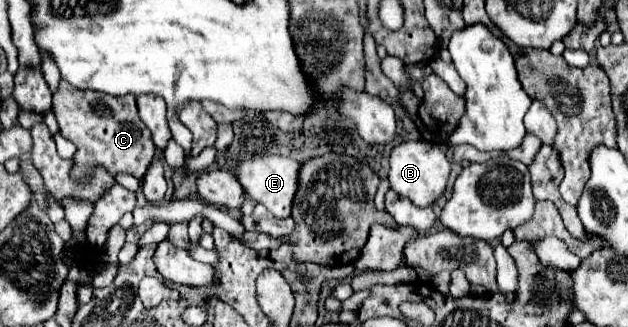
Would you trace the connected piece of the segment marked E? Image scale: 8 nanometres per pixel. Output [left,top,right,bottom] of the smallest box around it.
[233,155,301,219]

